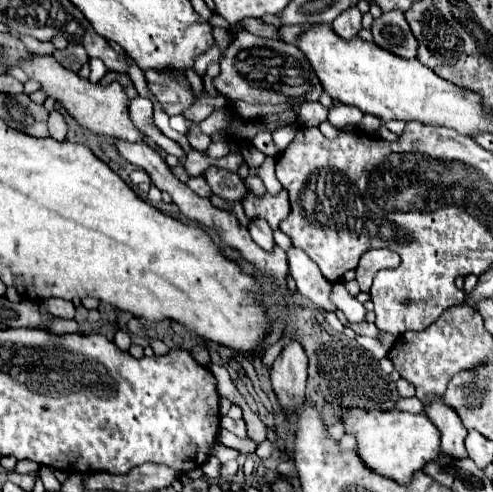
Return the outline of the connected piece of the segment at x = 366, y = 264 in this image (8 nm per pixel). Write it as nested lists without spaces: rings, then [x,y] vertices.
[[[370,249],[360,257],[356,267],[356,281],[360,283],[362,291],[370,291],[372,281],[378,271],[394,269],[400,265],[400,257],[390,249]]]

